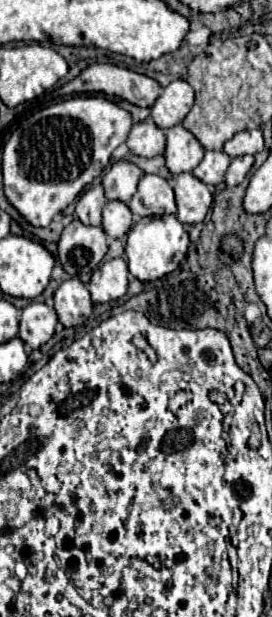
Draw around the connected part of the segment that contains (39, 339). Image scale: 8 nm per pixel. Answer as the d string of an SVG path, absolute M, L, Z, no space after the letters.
M32 301L22 309L20 317L20 333L18 337L32 349L44 345L56 331L58 315L44 301Z

